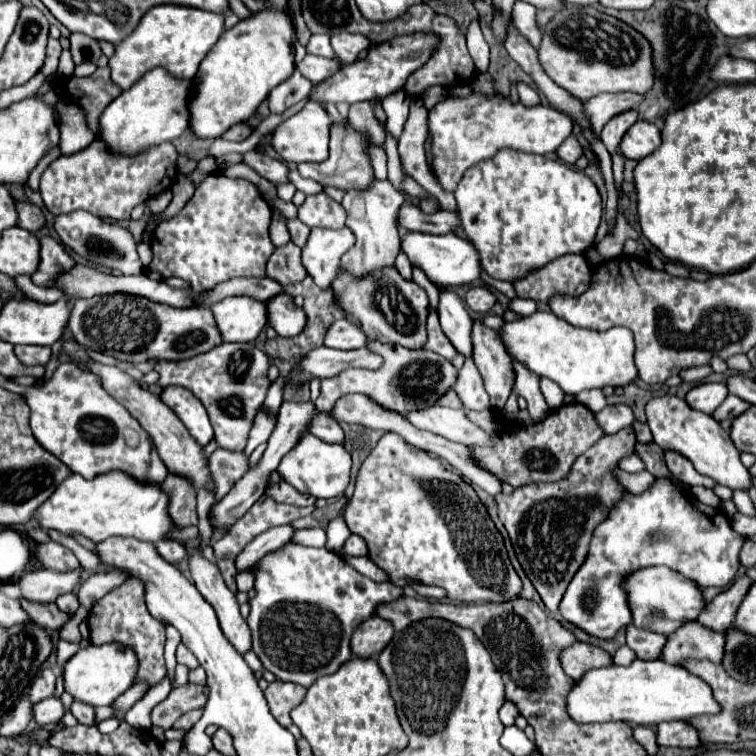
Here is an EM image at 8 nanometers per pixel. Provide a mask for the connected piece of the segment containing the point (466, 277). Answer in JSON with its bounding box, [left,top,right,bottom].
[402,232,482,288]

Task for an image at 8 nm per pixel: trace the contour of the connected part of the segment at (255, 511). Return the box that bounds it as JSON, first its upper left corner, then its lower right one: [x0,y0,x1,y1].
[212,494,316,594]

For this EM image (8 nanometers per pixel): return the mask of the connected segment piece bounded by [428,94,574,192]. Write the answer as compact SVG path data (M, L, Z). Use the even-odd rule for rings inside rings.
M470 94L468 98L444 98L438 102L434 108L428 110L428 128L432 136L432 166L434 166L434 176L438 182L444 186L444 190L454 192L456 184L464 176L472 164L478 164L480 160L492 158L500 148L512 148L520 152L530 152L530 154L554 154L560 144L572 134L574 122L570 116L554 110L552 106L532 106L526 108L520 102L512 104L508 98L496 94L492 100L486 100L478 94Z

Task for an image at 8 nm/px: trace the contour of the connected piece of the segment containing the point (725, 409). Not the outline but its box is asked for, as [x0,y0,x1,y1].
[712,396,750,420]

